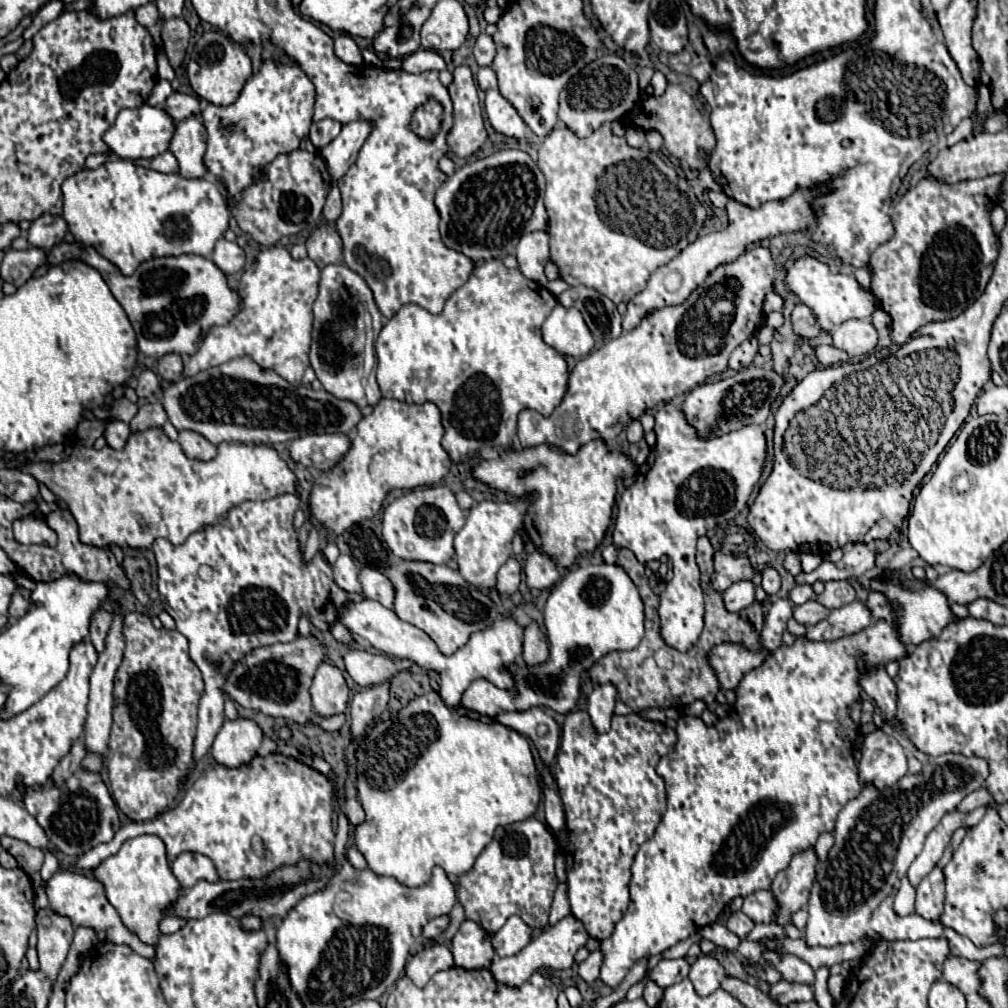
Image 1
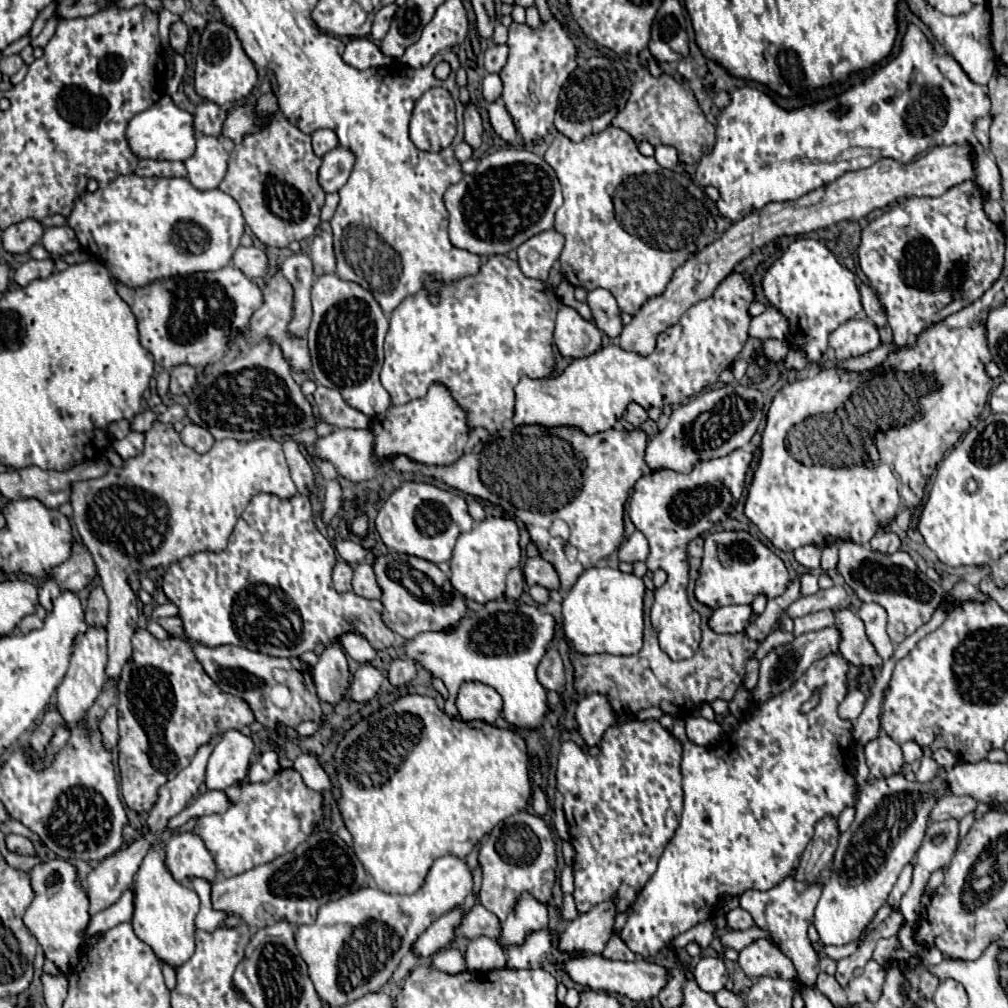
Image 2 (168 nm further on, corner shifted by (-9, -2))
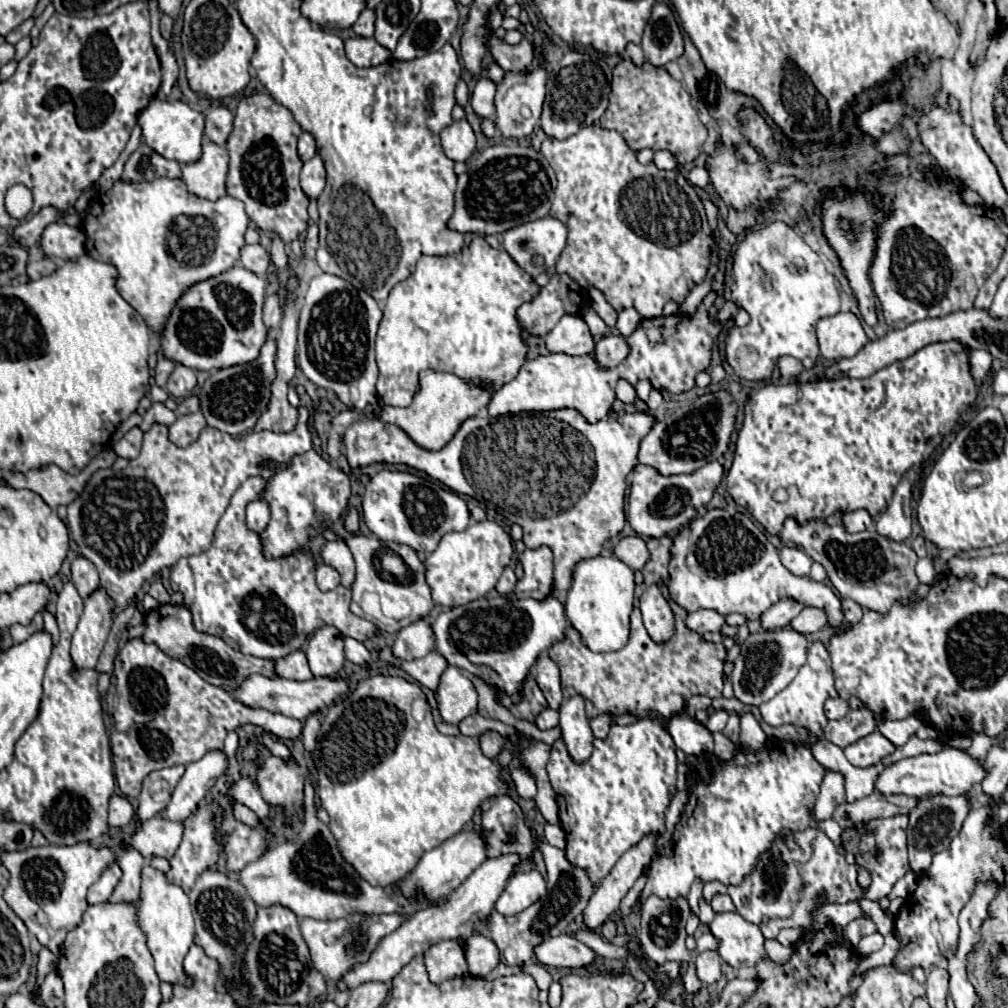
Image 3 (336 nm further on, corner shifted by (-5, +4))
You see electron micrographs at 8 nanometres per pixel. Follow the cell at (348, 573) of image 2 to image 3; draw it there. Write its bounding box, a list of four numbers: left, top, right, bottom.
[316,564,340,590]

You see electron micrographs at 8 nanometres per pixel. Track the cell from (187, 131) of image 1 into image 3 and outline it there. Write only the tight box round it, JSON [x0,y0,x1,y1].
[182,140,228,200]

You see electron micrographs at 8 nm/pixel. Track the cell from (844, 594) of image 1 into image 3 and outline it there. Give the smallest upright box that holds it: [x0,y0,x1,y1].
[760,598,804,630]

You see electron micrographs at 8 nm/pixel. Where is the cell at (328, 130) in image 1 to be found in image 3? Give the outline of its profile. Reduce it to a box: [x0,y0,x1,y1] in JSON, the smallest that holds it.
[298,132,316,162]

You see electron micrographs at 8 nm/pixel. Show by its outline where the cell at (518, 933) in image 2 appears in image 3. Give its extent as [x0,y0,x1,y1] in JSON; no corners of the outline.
[496,868,546,916]

